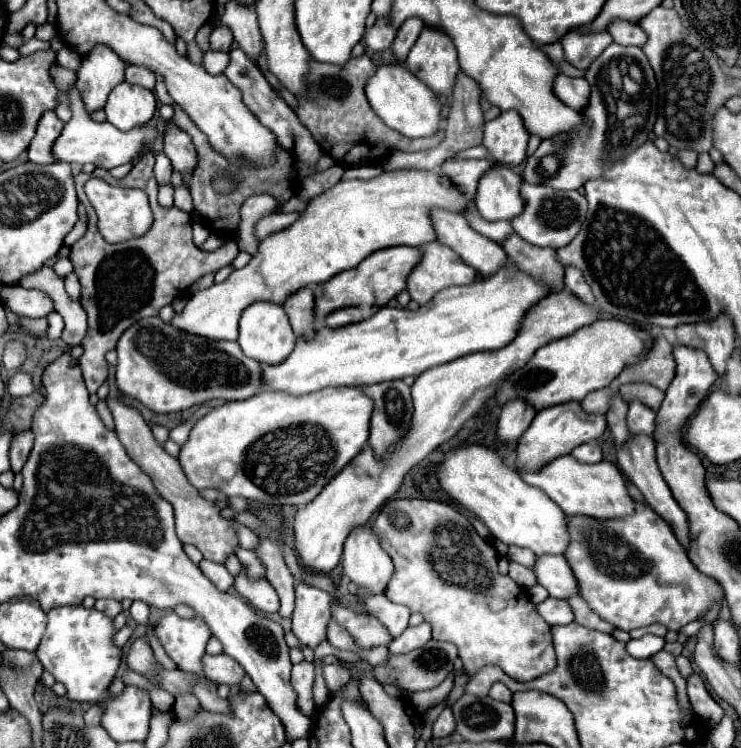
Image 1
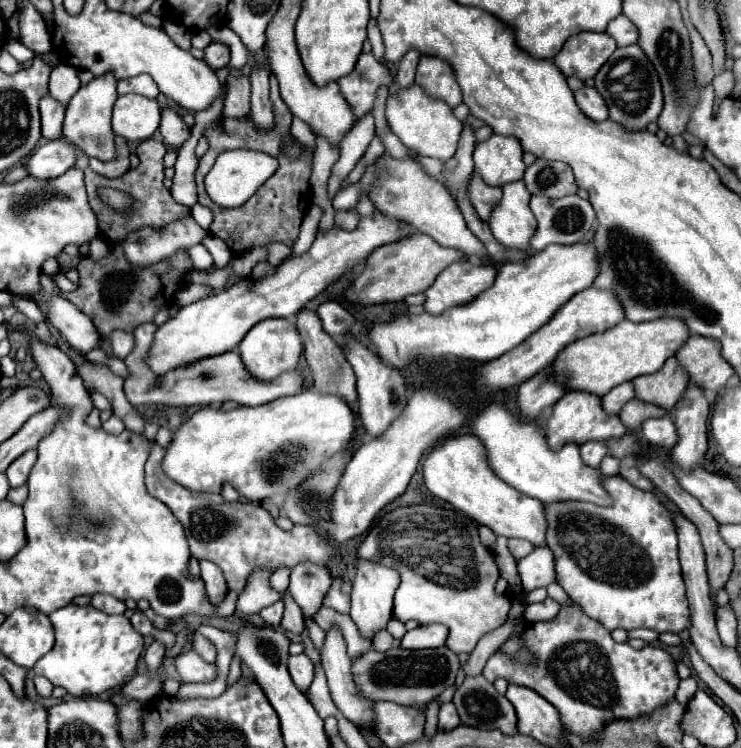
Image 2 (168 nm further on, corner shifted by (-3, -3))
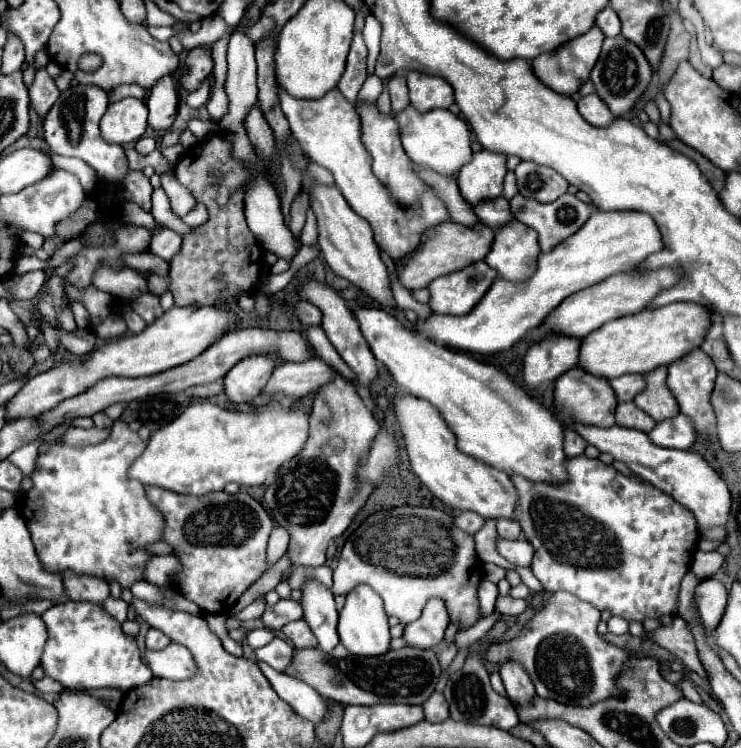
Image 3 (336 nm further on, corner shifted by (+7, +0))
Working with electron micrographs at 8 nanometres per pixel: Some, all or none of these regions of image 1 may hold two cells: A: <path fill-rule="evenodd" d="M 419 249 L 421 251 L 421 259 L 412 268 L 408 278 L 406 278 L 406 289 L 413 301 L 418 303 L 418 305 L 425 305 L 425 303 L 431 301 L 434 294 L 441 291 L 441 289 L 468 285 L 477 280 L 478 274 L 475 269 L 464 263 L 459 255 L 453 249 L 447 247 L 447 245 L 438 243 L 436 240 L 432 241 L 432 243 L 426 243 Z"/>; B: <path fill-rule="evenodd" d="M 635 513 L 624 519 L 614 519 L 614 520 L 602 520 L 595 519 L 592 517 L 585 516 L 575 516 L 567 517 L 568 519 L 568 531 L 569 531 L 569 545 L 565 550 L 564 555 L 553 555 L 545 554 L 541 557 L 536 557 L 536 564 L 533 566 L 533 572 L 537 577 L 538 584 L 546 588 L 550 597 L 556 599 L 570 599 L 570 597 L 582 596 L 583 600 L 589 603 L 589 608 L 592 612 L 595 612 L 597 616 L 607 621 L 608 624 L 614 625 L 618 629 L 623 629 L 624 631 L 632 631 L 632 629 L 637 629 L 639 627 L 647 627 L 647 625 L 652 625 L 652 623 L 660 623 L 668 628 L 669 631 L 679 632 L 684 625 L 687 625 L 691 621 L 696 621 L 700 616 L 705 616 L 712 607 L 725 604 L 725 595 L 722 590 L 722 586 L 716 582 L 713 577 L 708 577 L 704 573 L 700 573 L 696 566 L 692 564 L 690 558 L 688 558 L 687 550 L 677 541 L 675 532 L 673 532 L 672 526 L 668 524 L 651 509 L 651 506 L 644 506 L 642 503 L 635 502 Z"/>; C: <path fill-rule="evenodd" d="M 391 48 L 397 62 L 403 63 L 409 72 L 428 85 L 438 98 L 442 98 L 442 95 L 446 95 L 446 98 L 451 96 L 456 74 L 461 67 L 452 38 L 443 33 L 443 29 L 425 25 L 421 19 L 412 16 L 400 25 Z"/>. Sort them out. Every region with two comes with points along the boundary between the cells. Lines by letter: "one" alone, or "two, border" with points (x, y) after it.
A: one
B: two, border (564, 555), (579, 586), (579, 593), (581, 595)
C: two, border (425, 25), (407, 52), (404, 62)

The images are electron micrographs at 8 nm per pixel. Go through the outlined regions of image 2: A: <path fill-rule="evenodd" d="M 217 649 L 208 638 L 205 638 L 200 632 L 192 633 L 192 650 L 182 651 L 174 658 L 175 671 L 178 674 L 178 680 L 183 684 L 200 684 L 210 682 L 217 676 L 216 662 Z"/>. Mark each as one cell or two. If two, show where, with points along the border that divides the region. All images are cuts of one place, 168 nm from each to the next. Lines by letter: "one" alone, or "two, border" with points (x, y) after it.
A: two, border (192, 649), (206, 661), (213, 663)

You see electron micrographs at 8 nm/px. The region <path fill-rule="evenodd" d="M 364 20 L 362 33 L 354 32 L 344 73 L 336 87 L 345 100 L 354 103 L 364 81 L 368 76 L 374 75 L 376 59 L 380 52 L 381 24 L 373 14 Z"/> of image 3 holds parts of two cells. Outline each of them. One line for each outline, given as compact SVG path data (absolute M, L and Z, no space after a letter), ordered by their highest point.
M370 14L369 17L365 18L365 27L362 31L363 40L365 40L366 47L368 50L368 57L366 61L367 65L367 76L374 75L376 66L376 59L380 52L380 38L381 38L381 24L377 22L376 17Z
M354 32L351 48L346 60L346 66L342 77L339 79L336 89L342 93L345 100L356 102L364 81L367 79L368 50L362 33Z

